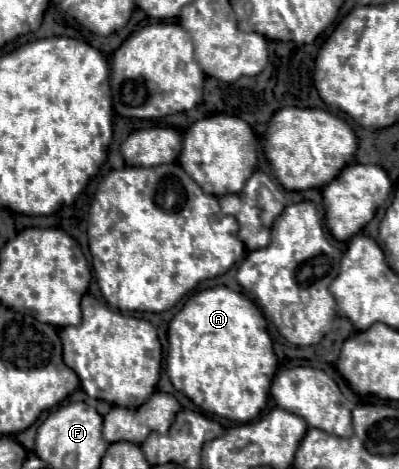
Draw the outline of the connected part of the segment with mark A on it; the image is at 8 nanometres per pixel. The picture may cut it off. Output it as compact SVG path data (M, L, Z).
M215 286L195 296L169 324L169 350L167 350L167 374L175 390L183 392L207 414L217 414L235 422L251 422L267 404L269 384L277 370L277 356L273 352L271 338L267 334L267 322L259 306L245 294L227 286Z

